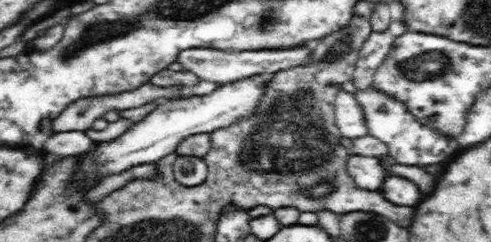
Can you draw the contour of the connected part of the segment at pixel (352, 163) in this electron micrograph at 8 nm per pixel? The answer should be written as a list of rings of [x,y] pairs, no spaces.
[[[350,155],[347,160],[348,172],[354,182],[364,190],[378,190],[386,178],[386,170],[374,157]]]

